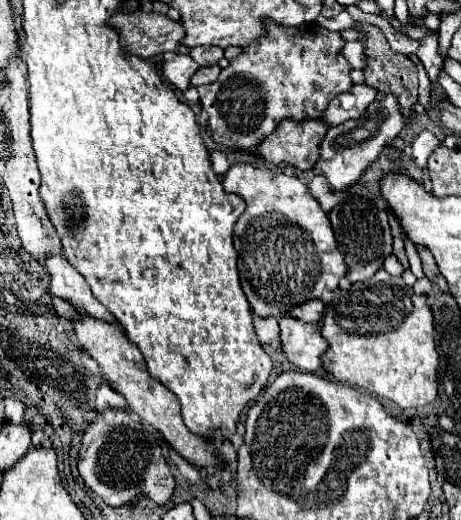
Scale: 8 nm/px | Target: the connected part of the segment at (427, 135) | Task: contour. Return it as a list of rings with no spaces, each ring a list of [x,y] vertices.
[[[422,130],[420,134],[418,134],[418,138],[414,140],[414,144],[412,144],[412,158],[414,158],[414,162],[420,166],[420,168],[424,168],[426,166],[426,160],[430,158],[430,154],[434,152],[434,148],[438,148],[442,142],[430,132],[430,130]]]

